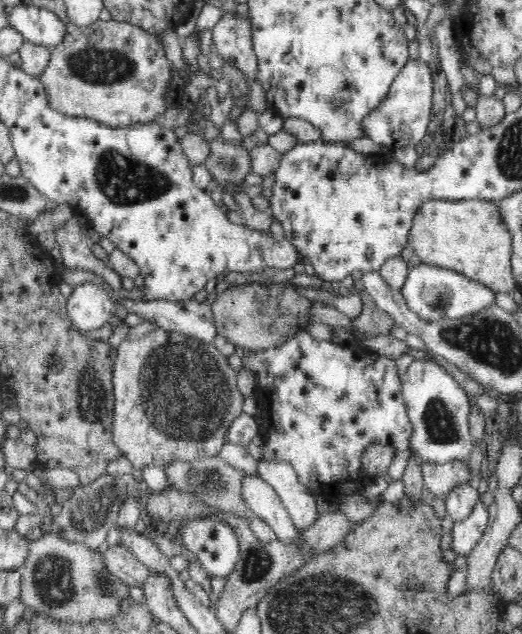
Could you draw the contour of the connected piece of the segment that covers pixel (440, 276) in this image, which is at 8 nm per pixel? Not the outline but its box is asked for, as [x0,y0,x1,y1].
[400,263,495,321]

